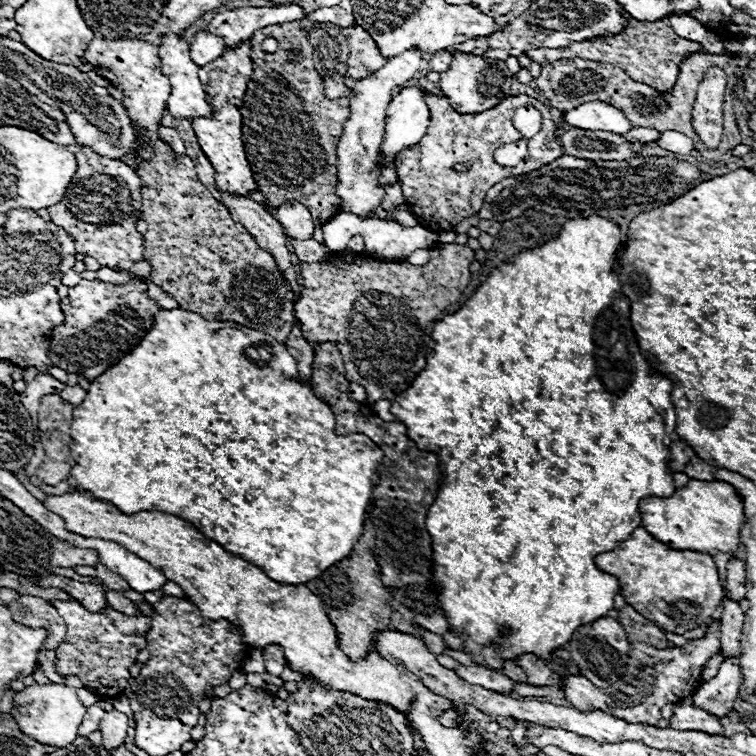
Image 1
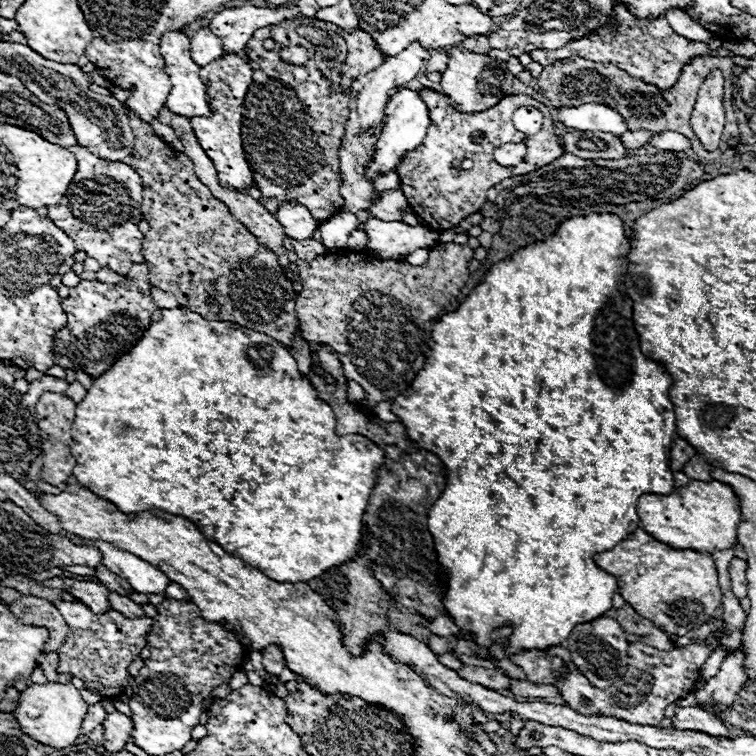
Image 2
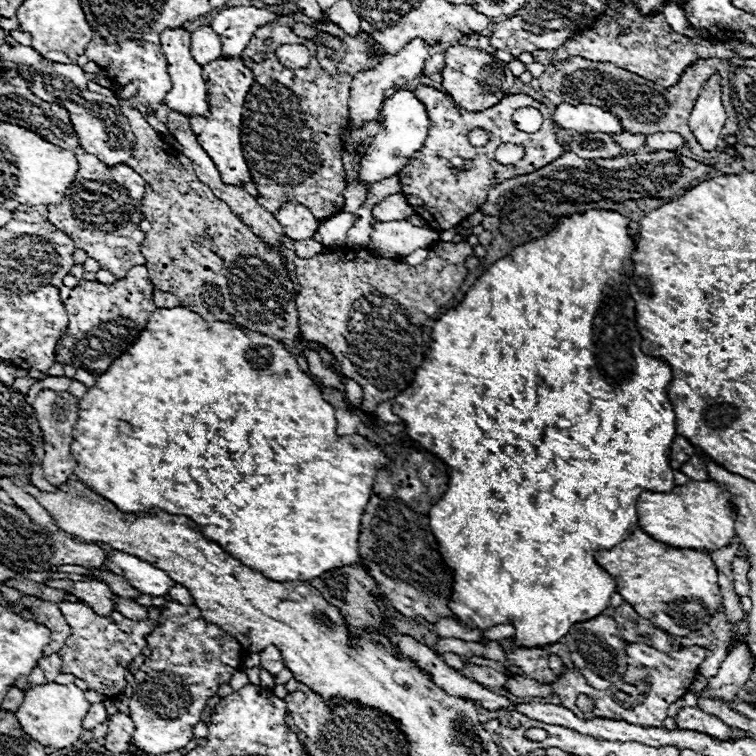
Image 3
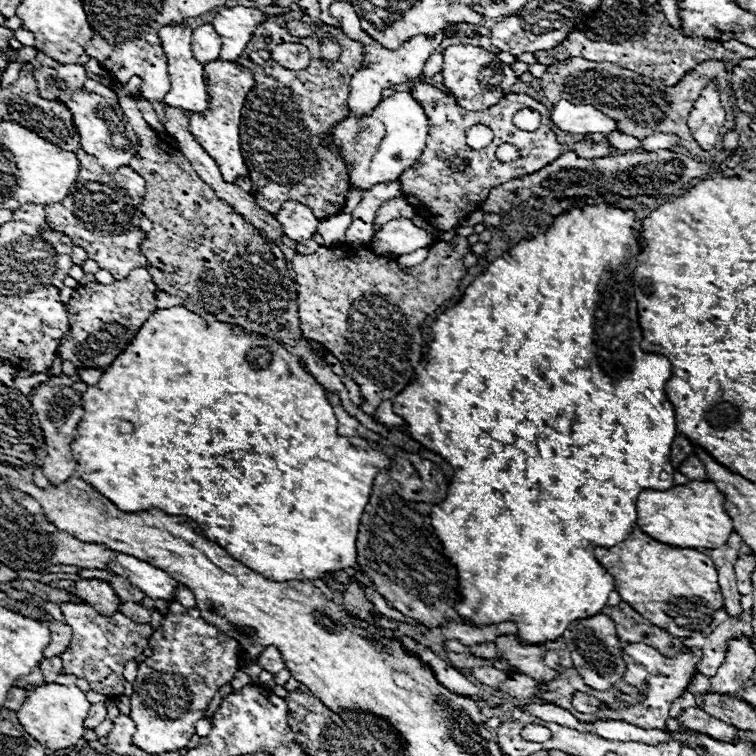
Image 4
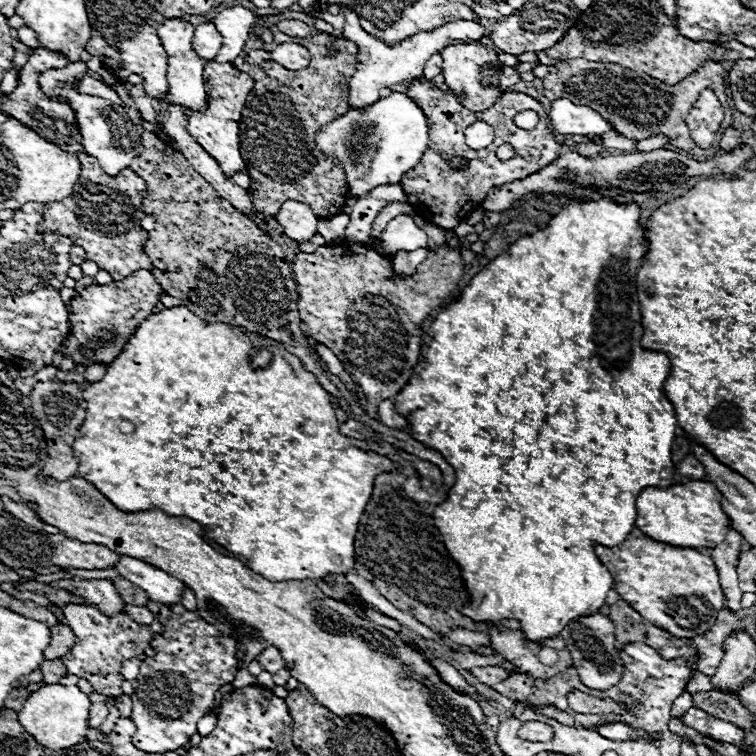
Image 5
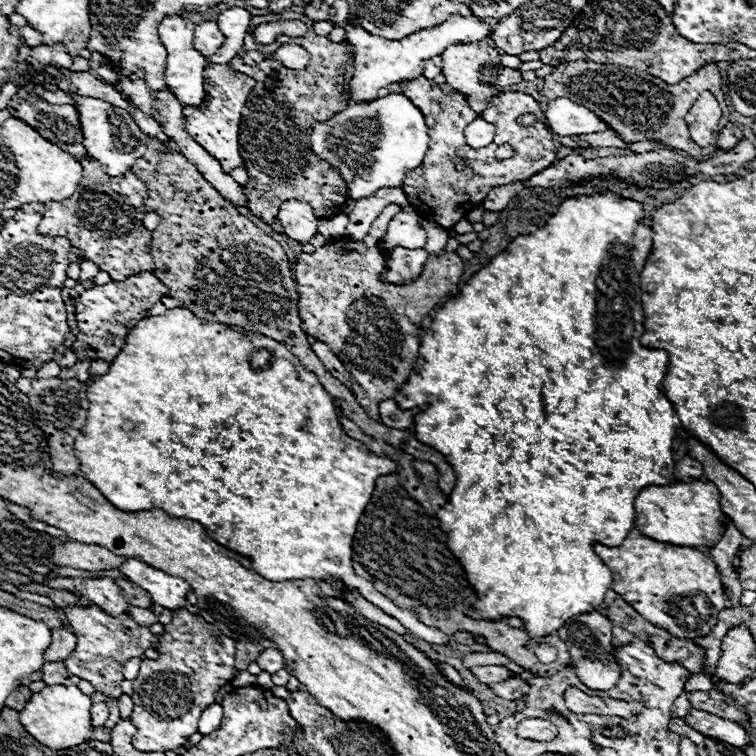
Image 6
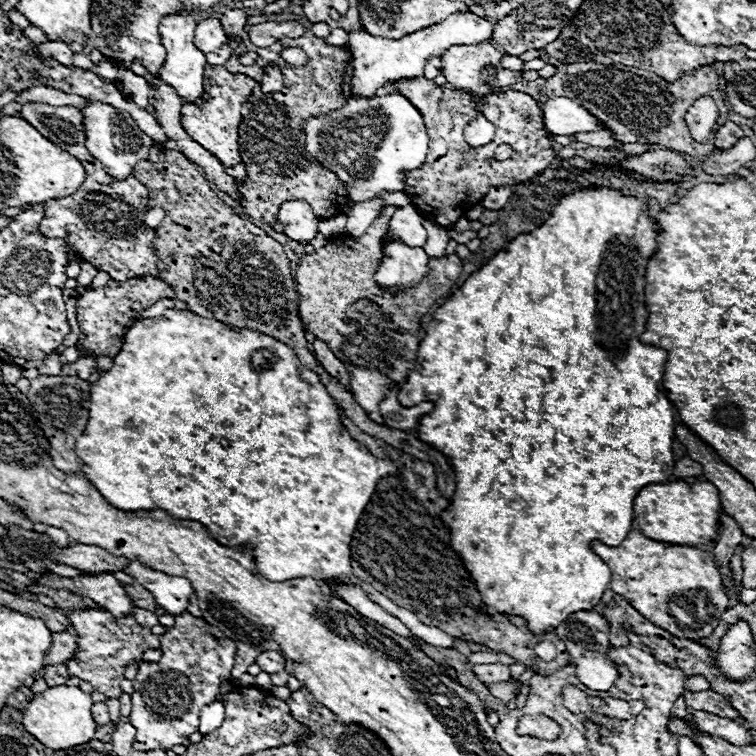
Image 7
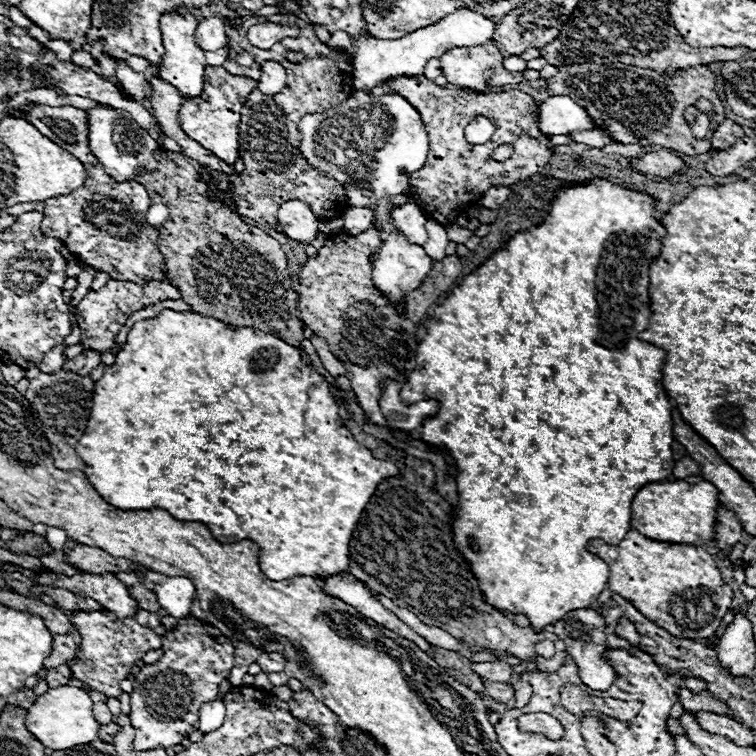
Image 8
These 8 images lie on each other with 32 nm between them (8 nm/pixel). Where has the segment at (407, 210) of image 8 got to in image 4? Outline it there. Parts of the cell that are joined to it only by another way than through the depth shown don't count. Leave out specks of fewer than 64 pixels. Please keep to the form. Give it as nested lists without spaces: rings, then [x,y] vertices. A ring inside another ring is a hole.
[[[396,218],[386,222],[378,232],[374,232],[370,240],[370,250],[384,258],[396,258],[400,254],[410,254],[418,248],[428,248],[432,244],[432,236],[414,226],[408,218]]]

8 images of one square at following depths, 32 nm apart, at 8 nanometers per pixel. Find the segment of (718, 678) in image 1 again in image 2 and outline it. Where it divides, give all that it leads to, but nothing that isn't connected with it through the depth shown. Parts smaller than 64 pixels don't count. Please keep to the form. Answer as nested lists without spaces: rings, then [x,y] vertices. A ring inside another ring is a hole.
[[[738,650],[736,654],[728,654],[722,662],[718,674],[710,678],[704,688],[694,692],[694,698],[698,704],[712,704],[716,712],[726,710],[732,706],[732,702],[738,698],[738,692],[742,690],[742,684],[746,682],[746,672],[742,666],[744,652]]]

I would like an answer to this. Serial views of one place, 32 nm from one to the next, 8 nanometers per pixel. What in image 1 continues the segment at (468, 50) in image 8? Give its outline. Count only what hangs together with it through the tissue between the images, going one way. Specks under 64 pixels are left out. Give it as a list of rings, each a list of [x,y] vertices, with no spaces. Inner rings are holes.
[[[454,52],[452,66],[440,74],[440,90],[450,100],[450,106],[460,114],[478,114],[500,104],[512,88],[512,72],[502,60],[490,62],[482,56]]]

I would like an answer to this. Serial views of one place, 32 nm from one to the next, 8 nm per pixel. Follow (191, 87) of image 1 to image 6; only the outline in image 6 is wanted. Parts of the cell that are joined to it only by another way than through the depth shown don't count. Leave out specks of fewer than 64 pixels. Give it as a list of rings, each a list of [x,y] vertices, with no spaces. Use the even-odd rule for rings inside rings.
[[[168,16],[164,18],[164,22],[160,22],[158,26],[158,34],[160,40],[168,52],[168,62],[166,62],[166,84],[172,90],[172,94],[176,96],[176,100],[184,106],[202,106],[204,102],[204,66],[208,64],[204,56],[200,56],[198,50],[194,50],[192,38],[194,38],[194,24],[182,16]]]

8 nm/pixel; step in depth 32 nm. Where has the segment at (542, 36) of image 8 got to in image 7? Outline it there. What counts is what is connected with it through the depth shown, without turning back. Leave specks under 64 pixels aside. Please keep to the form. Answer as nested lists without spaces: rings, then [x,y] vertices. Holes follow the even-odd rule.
[[[510,14],[494,24],[492,40],[496,46],[512,56],[520,56],[526,50],[542,50],[548,42],[554,42],[560,36],[562,28],[534,28],[526,30],[522,22],[518,22],[516,14]]]

